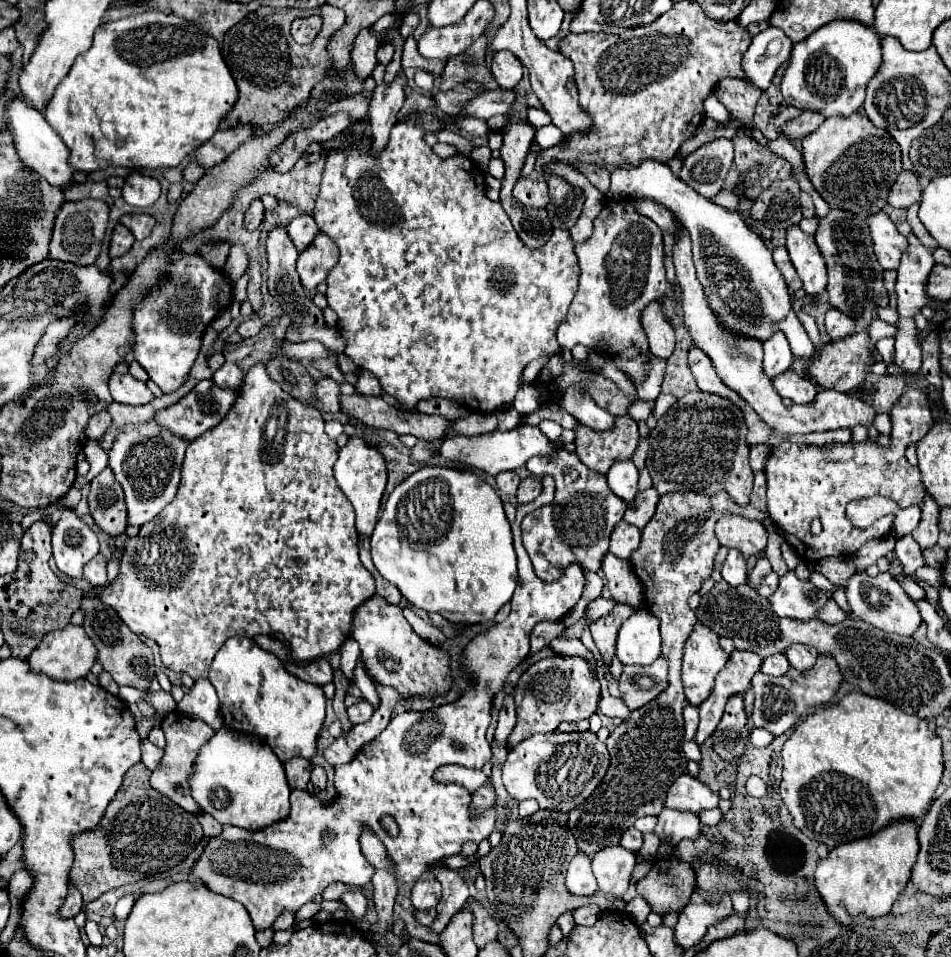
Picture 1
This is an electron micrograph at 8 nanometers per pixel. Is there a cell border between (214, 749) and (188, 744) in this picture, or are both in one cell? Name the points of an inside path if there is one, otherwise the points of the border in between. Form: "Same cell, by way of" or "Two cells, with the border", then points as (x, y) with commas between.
Two cells, with the border (201, 812), (201, 807), (192, 797), (188, 781), (191, 772), (194, 772), (194, 763), (198, 758), (200, 749), (217, 732)

